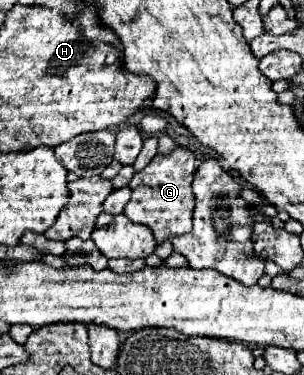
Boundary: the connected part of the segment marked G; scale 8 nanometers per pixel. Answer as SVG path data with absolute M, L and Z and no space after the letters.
M178 146L166 156L154 156L152 162L142 172L134 174L130 182L132 198L126 204L124 214L132 222L148 226L158 244L190 232L192 210L194 210L194 194L192 194L194 172L196 172L196 158L188 148Z

